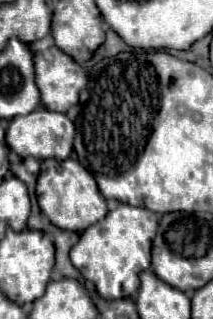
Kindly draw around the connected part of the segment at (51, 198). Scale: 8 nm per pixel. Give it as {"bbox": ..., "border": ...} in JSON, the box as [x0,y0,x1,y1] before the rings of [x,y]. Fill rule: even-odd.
{"bbox":[37,159,109,233],"border":[[[45,159],[41,163],[41,173],[37,179],[37,201],[53,225],[75,233],[83,233],[87,227],[95,225],[95,221],[103,221],[103,217],[109,213],[107,201],[99,193],[95,179],[87,169],[83,169],[83,165],[79,165],[77,159]]]}

